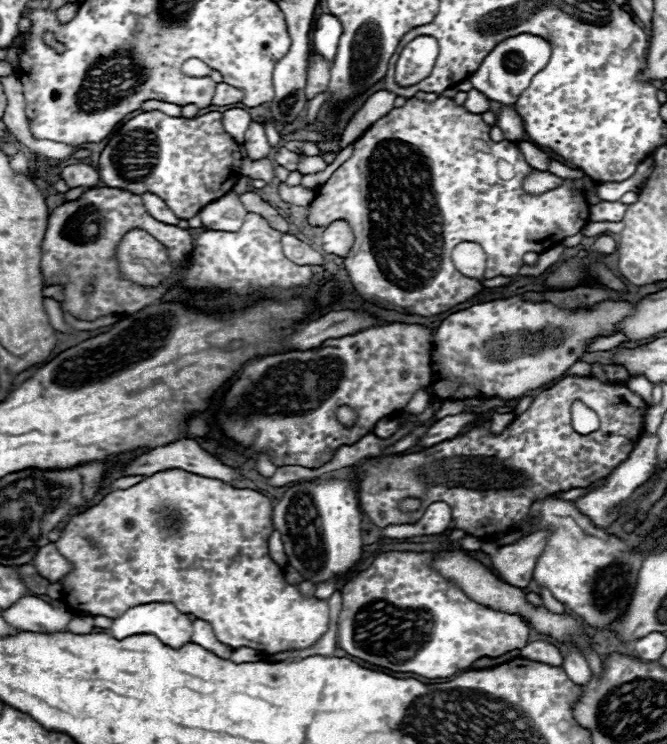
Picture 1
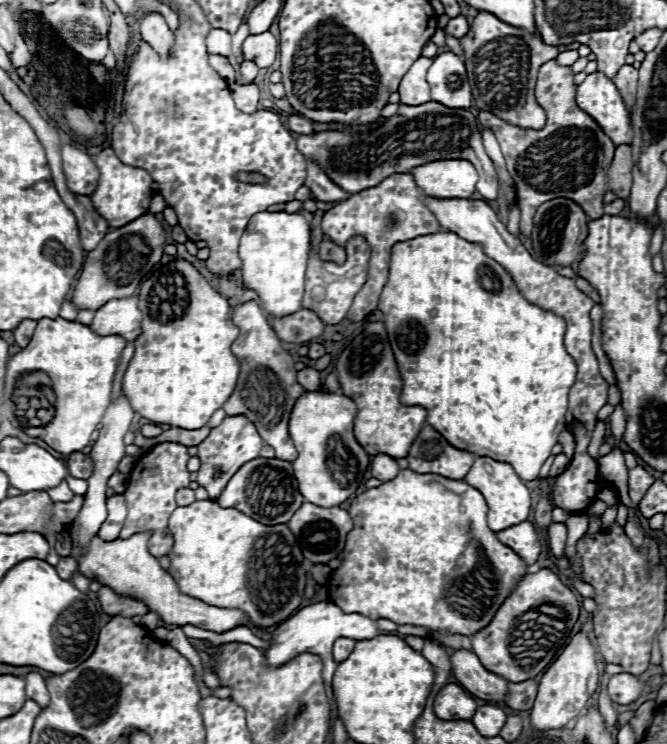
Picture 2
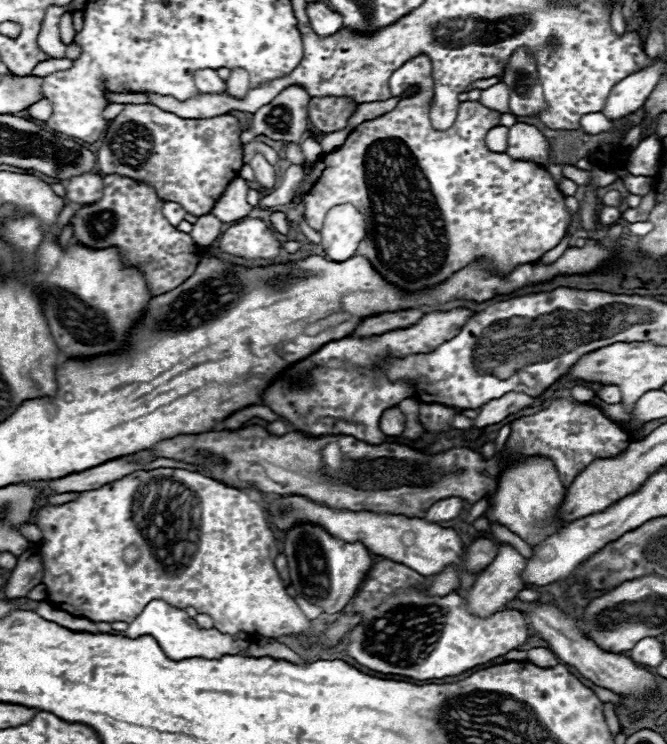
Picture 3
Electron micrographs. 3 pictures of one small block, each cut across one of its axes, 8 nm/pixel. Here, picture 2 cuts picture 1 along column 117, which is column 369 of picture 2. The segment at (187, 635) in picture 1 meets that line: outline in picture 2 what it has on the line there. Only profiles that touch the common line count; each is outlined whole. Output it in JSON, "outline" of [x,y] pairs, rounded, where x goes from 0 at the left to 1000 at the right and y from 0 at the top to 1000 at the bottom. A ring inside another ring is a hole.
{"outline":[[[477,809],[477,812],[465,812],[453,820],[447,820],[441,828],[435,828],[429,836],[423,836],[408,858],[405,858],[405,871],[396,874],[399,882],[399,895],[402,898],[417,898],[429,890],[435,890],[438,884],[444,884],[447,879],[465,876],[465,879],[477,879],[483,882],[486,892],[489,892],[489,917],[495,919],[498,914],[498,866],[504,858],[531,858],[531,860],[549,860],[549,858],[561,858],[567,852],[576,852],[570,844],[564,844],[564,833],[543,828],[543,825],[516,825],[504,812],[498,809]]]}

